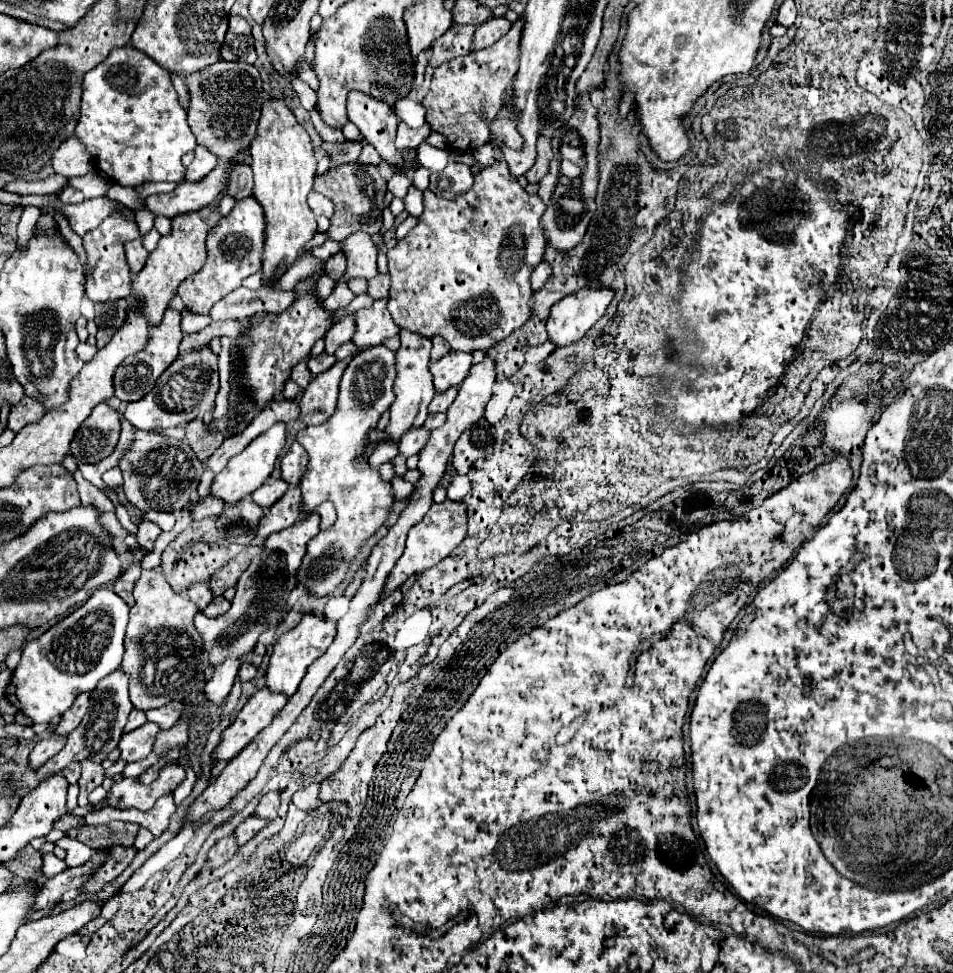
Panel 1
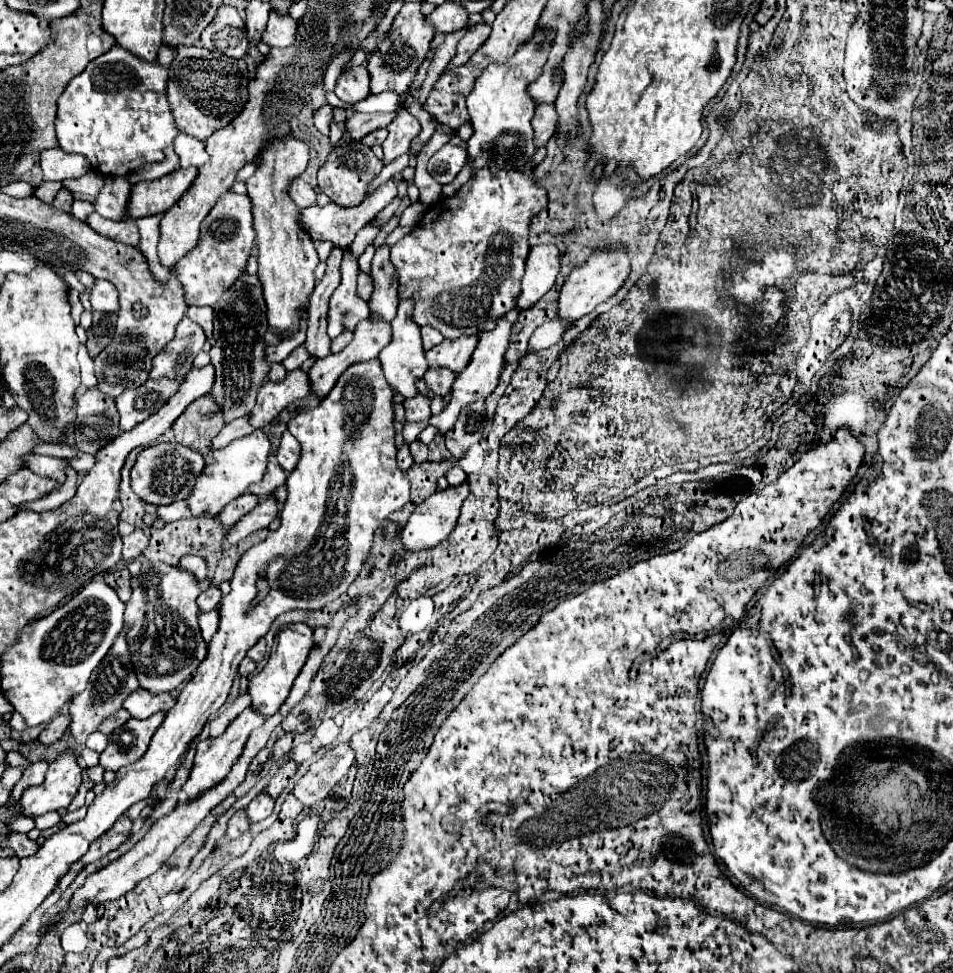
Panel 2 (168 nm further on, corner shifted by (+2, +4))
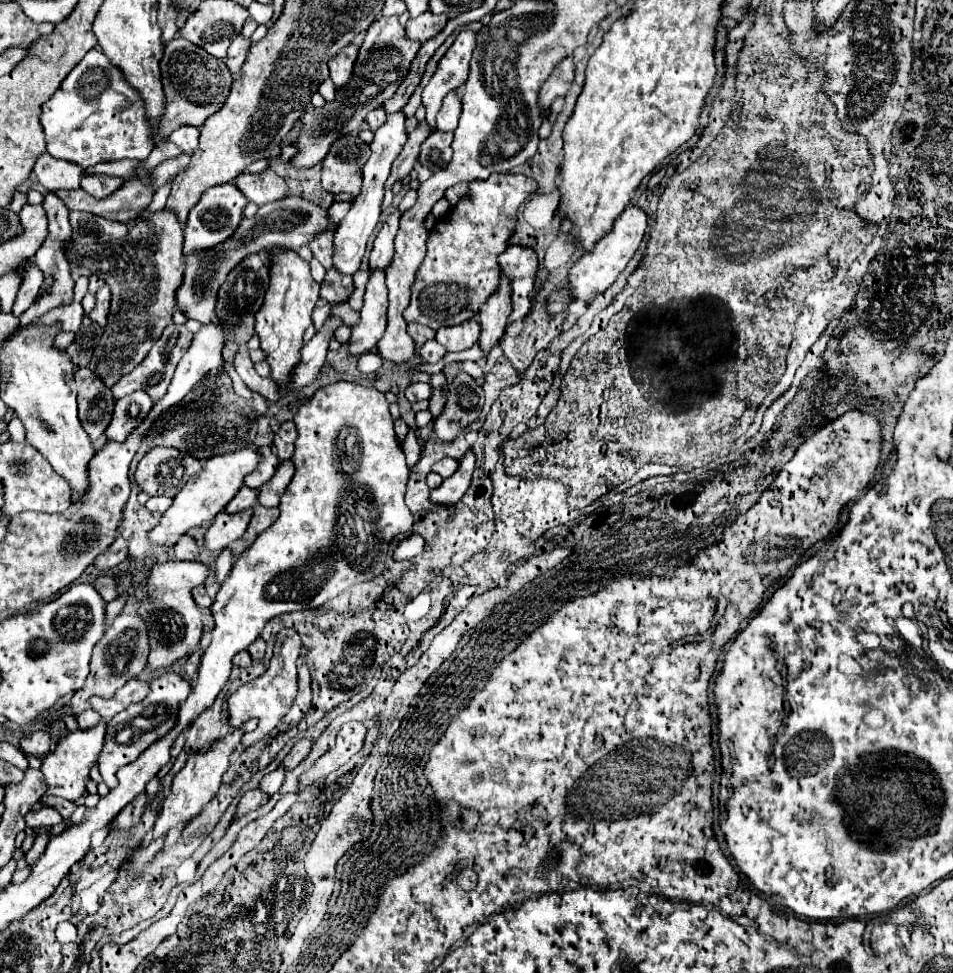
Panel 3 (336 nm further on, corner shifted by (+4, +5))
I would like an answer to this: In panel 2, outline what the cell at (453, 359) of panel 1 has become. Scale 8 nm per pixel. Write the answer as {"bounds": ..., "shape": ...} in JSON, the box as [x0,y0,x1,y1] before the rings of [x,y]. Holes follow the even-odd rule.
{"bounds":[426,336,478,372],"shape":[[[460,336],[458,340],[444,340],[426,352],[428,366],[462,372],[470,362],[476,342],[478,342],[476,336]]]}

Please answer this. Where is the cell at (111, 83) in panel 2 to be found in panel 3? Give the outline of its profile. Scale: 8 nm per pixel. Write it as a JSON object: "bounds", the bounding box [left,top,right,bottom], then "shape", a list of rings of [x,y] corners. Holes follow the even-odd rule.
{"bounds":[40,49,154,169],"shape":[[[96,49],[84,55],[48,103],[42,105],[40,123],[46,135],[48,153],[72,161],[82,169],[126,157],[144,161],[154,149],[138,91],[124,83],[120,71],[116,71],[116,67],[104,59],[104,53]]]}

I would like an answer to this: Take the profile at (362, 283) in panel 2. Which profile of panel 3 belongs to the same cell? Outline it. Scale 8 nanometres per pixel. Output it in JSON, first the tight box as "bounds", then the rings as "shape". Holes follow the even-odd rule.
{"bounds":[320,267,354,303],"shape":[[[334,267],[326,271],[324,281],[320,283],[320,297],[330,301],[330,303],[336,303],[336,301],[342,301],[342,299],[350,297],[352,291],[354,291],[352,277],[340,275]]]}

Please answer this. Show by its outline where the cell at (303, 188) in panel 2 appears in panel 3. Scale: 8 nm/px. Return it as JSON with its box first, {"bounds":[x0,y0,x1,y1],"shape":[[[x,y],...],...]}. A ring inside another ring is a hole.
{"bounds":[234,169,288,205],"shape":[[[266,169],[262,173],[240,173],[234,181],[234,185],[238,185],[238,189],[244,193],[244,197],[248,201],[254,201],[256,205],[262,203],[270,203],[272,199],[282,199],[288,193],[286,181],[282,177],[278,177],[272,169]]]}

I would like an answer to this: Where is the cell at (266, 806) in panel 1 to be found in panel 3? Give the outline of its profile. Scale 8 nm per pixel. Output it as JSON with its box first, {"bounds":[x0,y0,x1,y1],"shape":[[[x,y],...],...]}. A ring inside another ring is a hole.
{"bounds":[282,737,312,769],"shape":[[[304,737],[304,739],[300,739],[292,749],[290,749],[290,753],[286,755],[286,759],[282,761],[282,765],[286,767],[286,769],[294,769],[308,753],[310,753],[310,749],[312,749],[312,739],[308,739],[308,737]]]}

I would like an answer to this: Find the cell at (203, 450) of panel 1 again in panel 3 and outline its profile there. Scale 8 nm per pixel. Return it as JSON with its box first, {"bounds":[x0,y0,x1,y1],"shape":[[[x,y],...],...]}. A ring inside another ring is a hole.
{"bounds":[146,369,256,461],"shape":[[[220,369],[210,371],[204,379],[192,387],[192,391],[174,407],[166,409],[146,431],[146,439],[160,447],[176,447],[186,455],[192,455],[200,461],[206,461],[214,455],[232,453],[242,447],[250,447],[256,439],[256,415],[250,409],[248,401],[232,391],[230,377]],[[240,407],[240,409],[236,409]],[[240,411],[240,417],[236,417]],[[236,423],[240,423],[240,435],[236,437]]]}

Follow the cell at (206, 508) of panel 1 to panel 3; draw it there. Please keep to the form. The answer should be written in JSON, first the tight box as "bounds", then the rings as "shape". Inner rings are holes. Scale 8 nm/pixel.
{"bounds":[146,497,172,513],"shape":[[[150,497],[150,499],[146,501],[146,507],[148,507],[152,513],[154,513],[154,511],[164,513],[170,505],[172,505],[172,499],[168,499],[168,497]]]}

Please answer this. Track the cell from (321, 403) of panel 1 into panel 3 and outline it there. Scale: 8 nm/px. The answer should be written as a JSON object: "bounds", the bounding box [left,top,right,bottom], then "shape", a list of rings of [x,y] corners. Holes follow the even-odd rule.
{"bounds":[350,269,386,355],"shape":[[[370,269],[370,277],[366,283],[364,293],[364,307],[360,311],[360,323],[352,327],[350,337],[350,355],[362,355],[376,347],[378,339],[384,335],[386,329],[386,285],[384,285],[384,271]]]}

